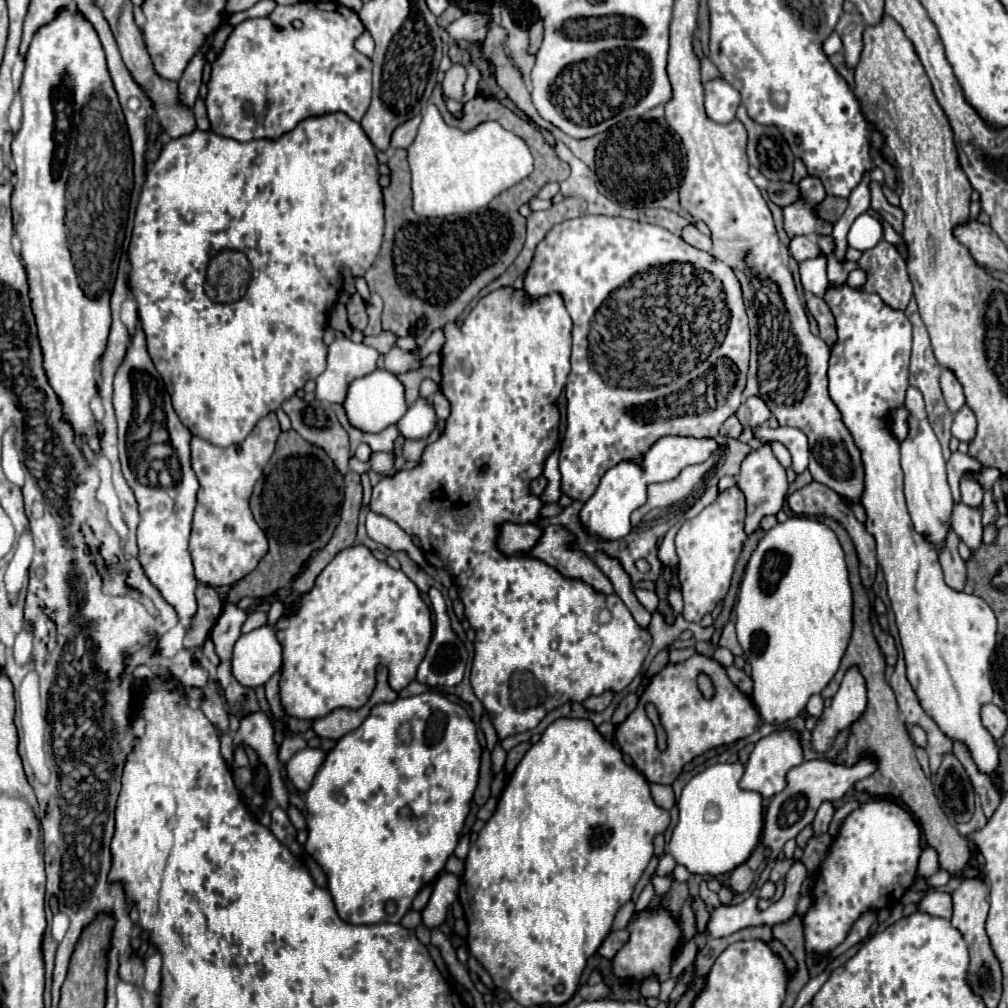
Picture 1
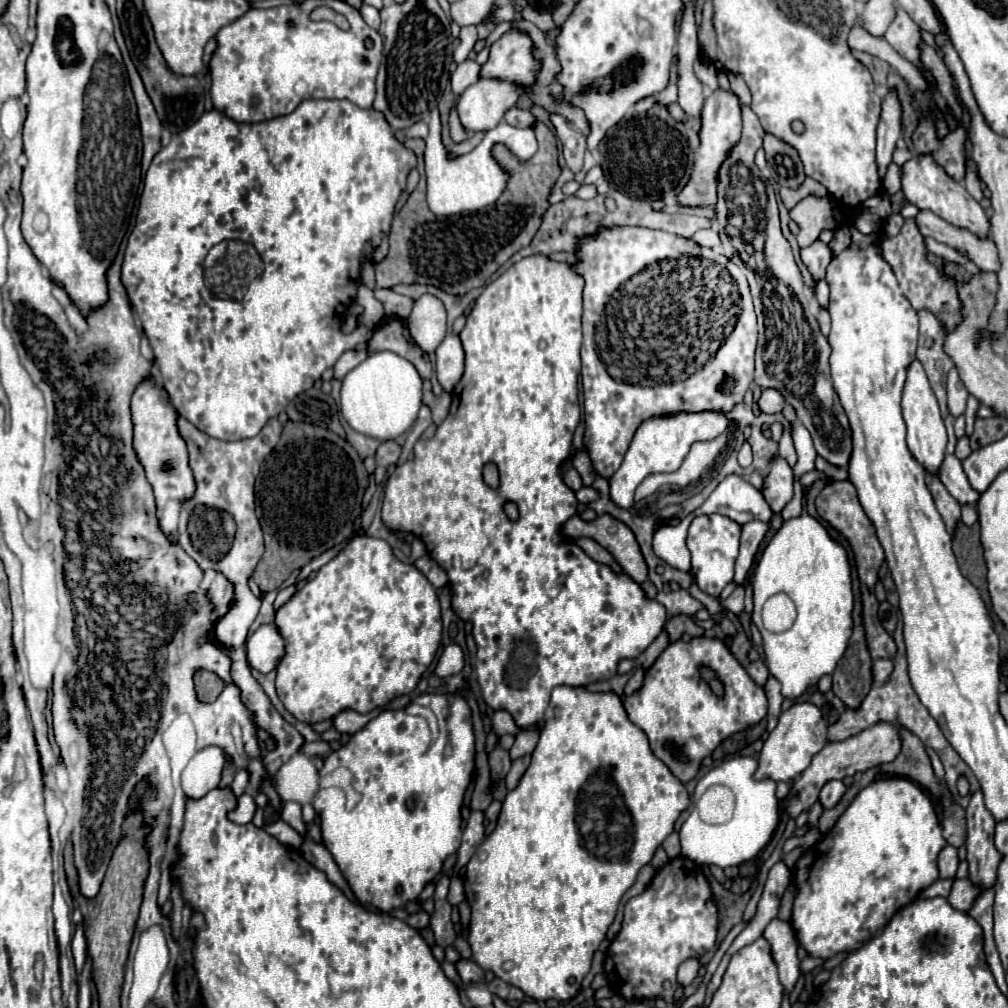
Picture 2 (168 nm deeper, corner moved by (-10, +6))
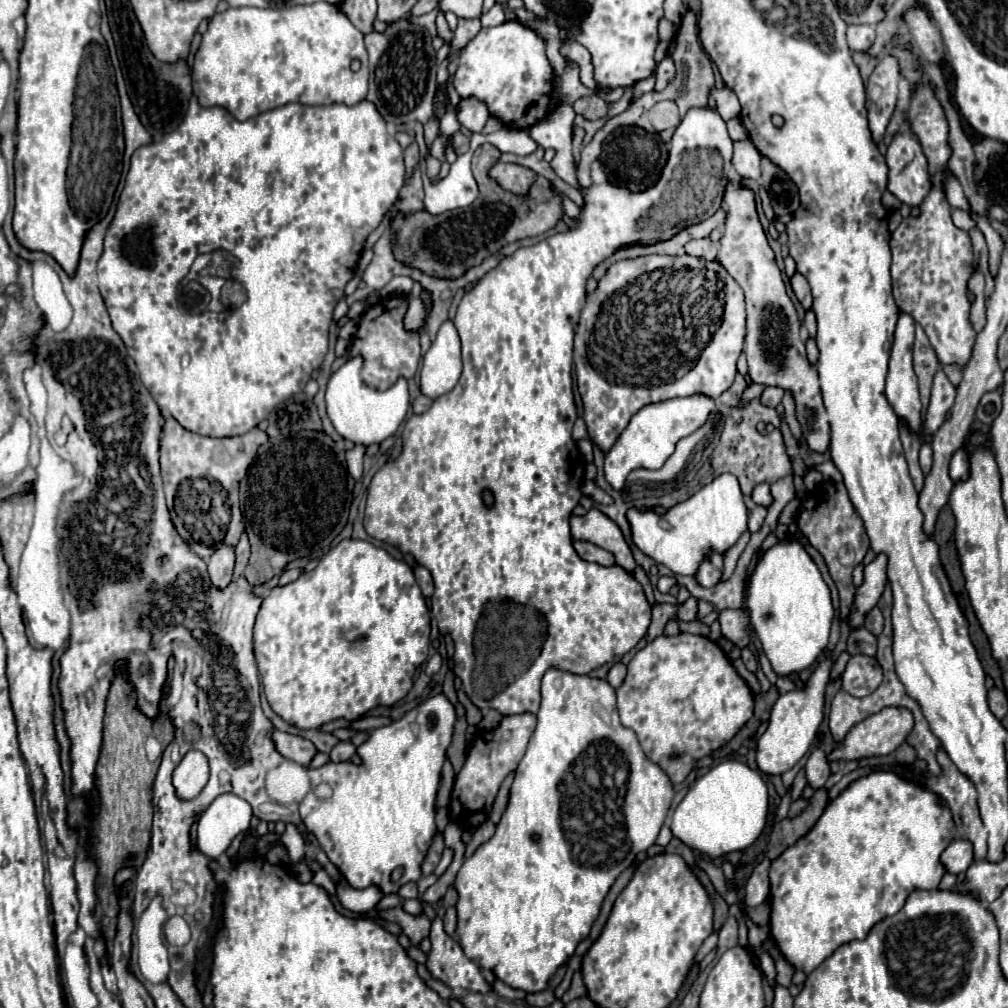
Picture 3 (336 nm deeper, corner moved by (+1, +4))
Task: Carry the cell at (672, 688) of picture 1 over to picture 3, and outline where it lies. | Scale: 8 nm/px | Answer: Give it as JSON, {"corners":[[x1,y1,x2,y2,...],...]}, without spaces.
{"corners":[[678,633,674,637,660,635,636,651,628,663,628,675,616,689,622,725,638,735,638,741,650,761,662,767,670,781,682,783,698,759,726,745,752,717,754,697,746,681,736,673,726,653,708,637]]}

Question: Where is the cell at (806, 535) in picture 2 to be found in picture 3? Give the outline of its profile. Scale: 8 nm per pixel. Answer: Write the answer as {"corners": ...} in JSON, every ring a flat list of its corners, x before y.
{"corners":[[798,541,778,543,764,553,750,579,746,607,754,633,762,641,764,653,778,675,790,675,812,667,828,645,834,619,830,589,816,563]]}

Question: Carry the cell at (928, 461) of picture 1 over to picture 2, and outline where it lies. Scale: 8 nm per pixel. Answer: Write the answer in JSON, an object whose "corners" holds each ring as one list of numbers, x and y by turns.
{"corners":[[913,361,907,373,907,383,903,391,903,419,907,423,907,445,911,455,921,463,921,467,929,475,939,475,939,469,945,459,945,447,947,447,947,431,939,413,937,399,931,391,931,385,927,381,927,375,919,361]]}

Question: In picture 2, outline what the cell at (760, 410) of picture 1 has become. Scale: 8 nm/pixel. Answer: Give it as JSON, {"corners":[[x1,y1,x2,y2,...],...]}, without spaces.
{"corners":[[765,389,757,401,761,413,779,413,785,405,781,393,777,389]]}

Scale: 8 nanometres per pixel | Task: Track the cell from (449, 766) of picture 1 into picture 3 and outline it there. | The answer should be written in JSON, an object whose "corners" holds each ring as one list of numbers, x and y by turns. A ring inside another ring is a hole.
{"corners":[[434,695,401,719,372,730,368,741,358,747,362,765,342,761,308,771,312,791,300,803,300,817,352,887,380,885,384,893,396,893,400,885,418,881,420,863,436,833,434,801,454,721,456,713,448,697],[320,783,332,787,330,799,320,801,314,795],[396,869,402,869,398,879,392,877]]}

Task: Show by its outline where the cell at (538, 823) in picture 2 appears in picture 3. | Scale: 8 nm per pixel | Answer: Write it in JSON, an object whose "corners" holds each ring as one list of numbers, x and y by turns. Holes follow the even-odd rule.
{"corners":[[548,669,542,679,542,703,540,703,540,711,538,711,538,725,530,737,526,755,514,773,510,801,502,815,502,821,498,823,494,837,490,841,486,841,484,845,480,845,476,849,476,853,464,861,464,865,458,871,456,883,454,883,454,887,458,891,458,903,456,903,458,933,460,933,460,945,464,947,464,953,470,959,474,959,474,957,480,959,482,969,494,971,494,975,510,987,522,989,526,993,536,993,536,991,546,989,548,979,556,973,556,969,560,965,564,965,572,957,576,945,584,937,588,937,590,927,600,913,600,905,602,905,608,889,616,881,616,877,634,863,638,853,646,851,656,841,658,831,670,809,672,797,674,797,674,789,672,789,668,775,664,775,664,771,660,771,660,767,656,767,656,763,652,763,644,755,644,751,636,739,636,733,622,727,618,709,616,709,616,693,608,685,608,681,594,679,588,675,576,675,576,673,562,671,562,669],[534,833,540,835,540,841,536,841,536,843,532,841]]}

